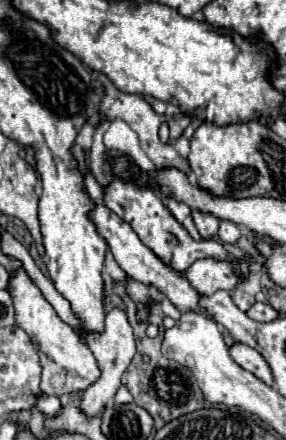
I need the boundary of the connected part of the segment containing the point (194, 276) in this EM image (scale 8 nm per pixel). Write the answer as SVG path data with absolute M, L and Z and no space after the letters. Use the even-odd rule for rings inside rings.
M216 258L196 260L188 268L186 278L200 294L214 294L218 290L234 290L240 282L240 274L238 270L234 270L232 262L216 260Z

